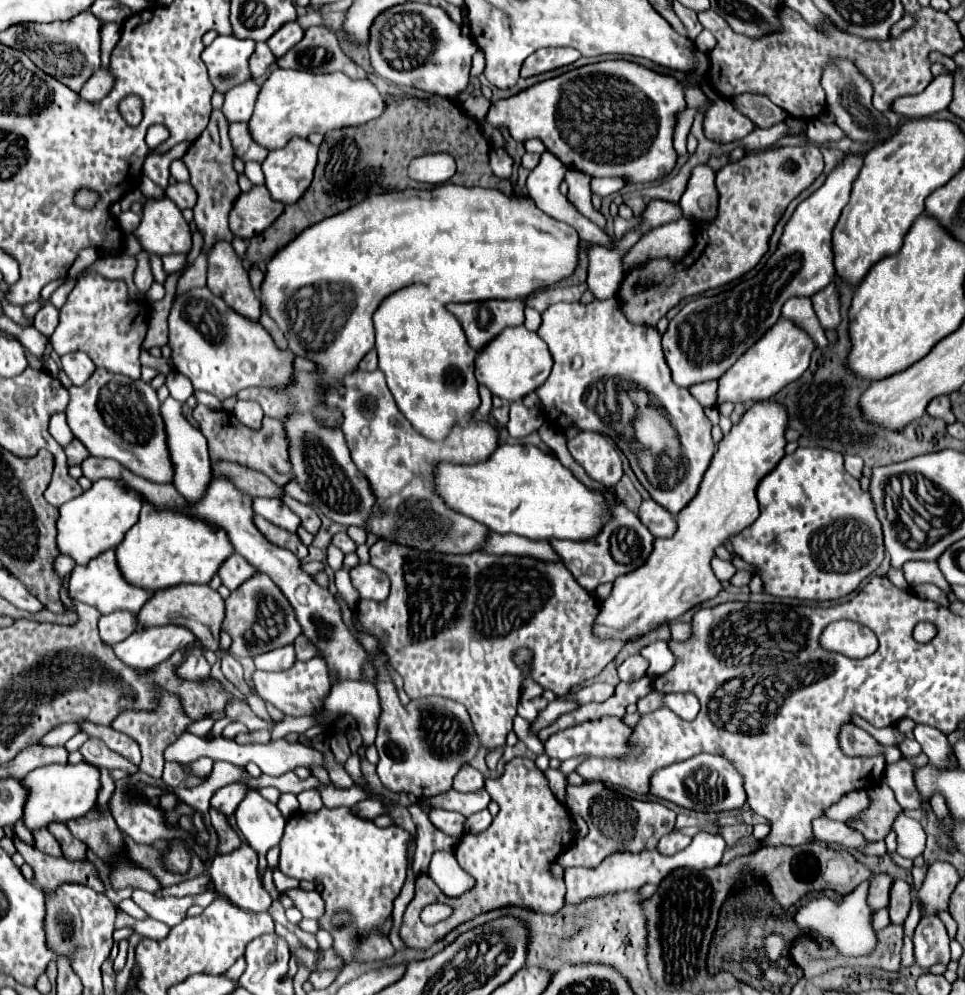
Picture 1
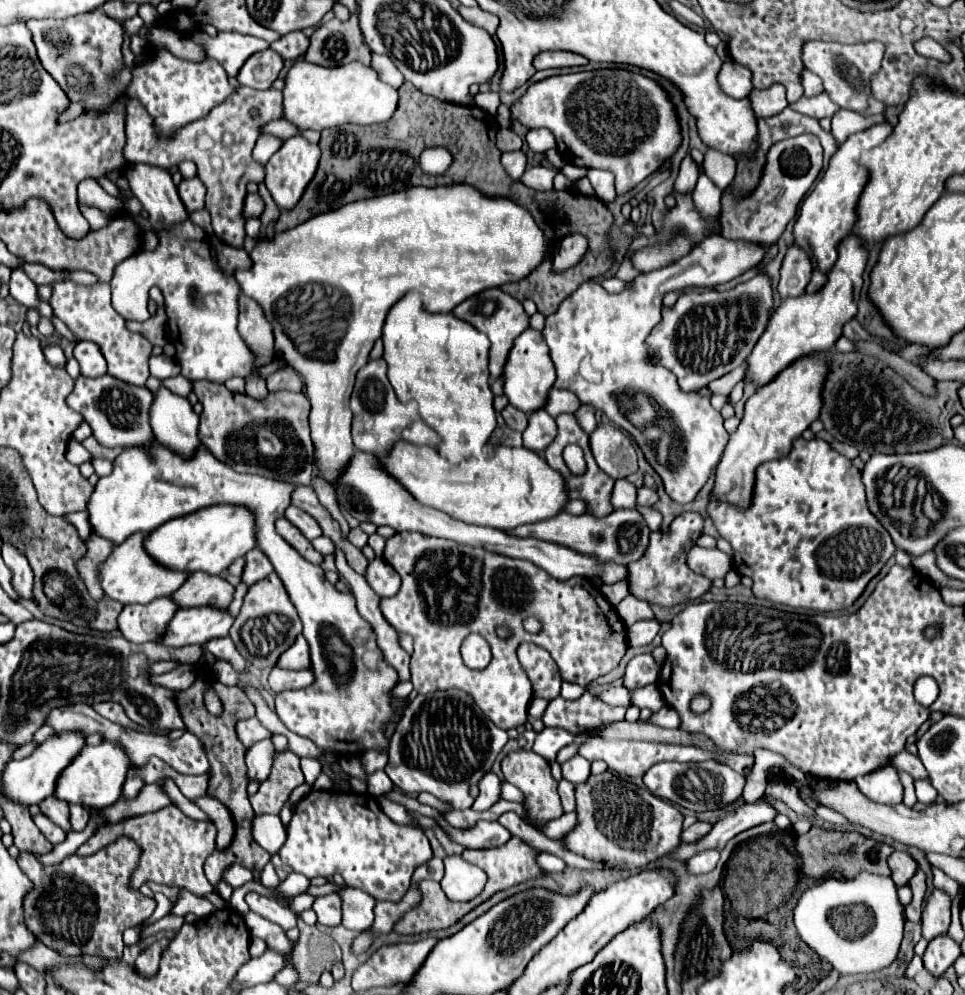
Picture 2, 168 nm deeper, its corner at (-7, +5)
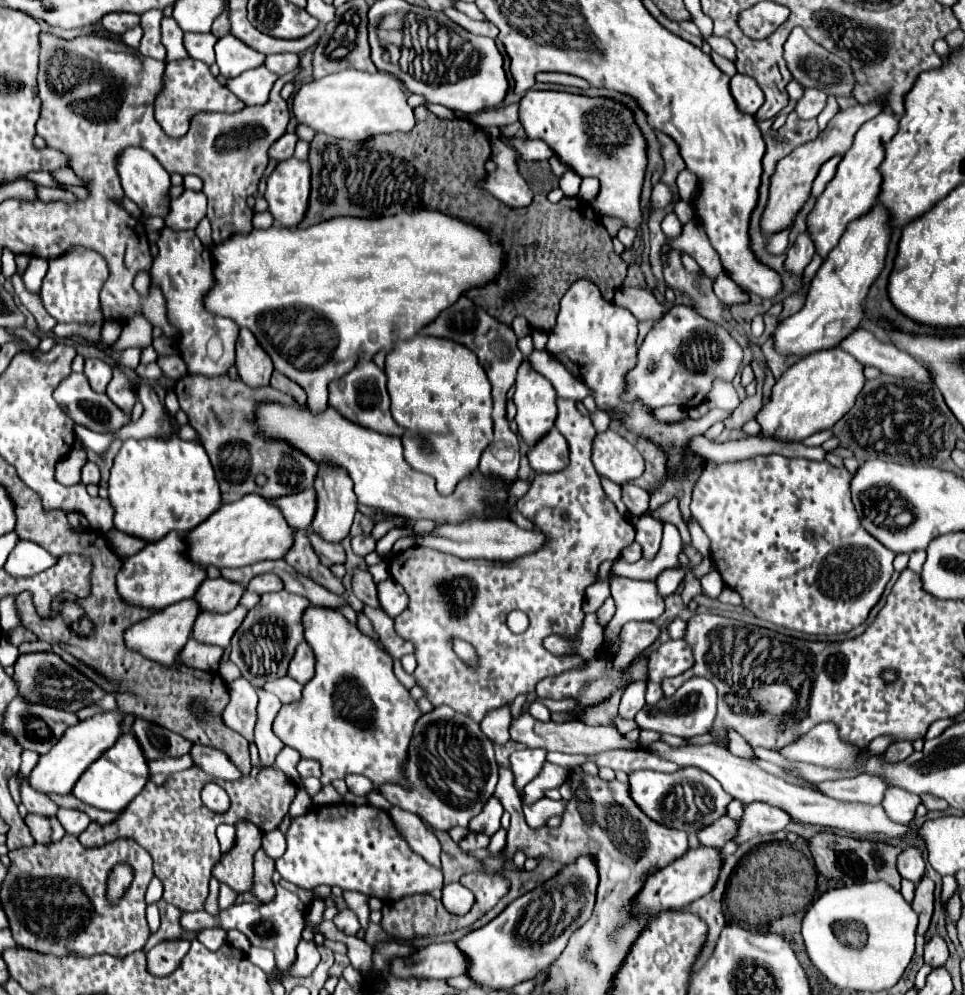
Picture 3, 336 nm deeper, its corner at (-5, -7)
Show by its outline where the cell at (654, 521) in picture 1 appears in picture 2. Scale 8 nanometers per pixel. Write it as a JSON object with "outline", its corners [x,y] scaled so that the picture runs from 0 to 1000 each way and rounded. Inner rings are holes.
{"outline":[[[664,488],[664,490],[660,492],[660,507],[662,507],[662,509],[677,509],[681,503],[683,503],[683,498],[681,498],[681,494],[679,494],[677,490]]]}

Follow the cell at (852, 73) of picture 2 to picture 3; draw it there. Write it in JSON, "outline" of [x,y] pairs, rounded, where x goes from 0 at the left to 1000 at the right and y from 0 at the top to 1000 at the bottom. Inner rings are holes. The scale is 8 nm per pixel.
{"outline":[[[822,28],[822,32],[818,34],[816,42],[813,42],[813,60],[816,66],[822,74],[822,78],[832,84],[834,88],[849,88],[853,92],[857,92],[859,96],[876,96],[876,98],[884,98],[884,88],[886,88],[886,78],[884,78],[884,70],[882,66],[872,60],[869,56],[857,52],[853,46],[845,44],[832,28]]]}

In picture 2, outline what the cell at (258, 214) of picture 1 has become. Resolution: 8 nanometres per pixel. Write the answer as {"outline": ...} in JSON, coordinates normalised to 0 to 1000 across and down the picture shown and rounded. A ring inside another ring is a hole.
{"outline":[[[256,195],[254,199],[254,219],[260,217],[270,217],[273,213],[273,201],[268,195]]]}

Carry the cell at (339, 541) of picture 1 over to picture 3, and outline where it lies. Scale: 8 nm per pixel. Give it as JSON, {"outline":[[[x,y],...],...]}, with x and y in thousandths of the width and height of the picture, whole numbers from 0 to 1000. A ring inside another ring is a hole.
{"outline":[[[368,539],[364,541],[364,551],[370,559],[380,559],[389,553],[389,543],[384,539]]]}

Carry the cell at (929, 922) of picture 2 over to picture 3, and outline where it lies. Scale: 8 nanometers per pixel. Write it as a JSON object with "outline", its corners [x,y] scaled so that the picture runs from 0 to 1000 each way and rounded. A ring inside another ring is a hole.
{"outline":[[[967,941],[961,949],[959,949],[959,967],[965,969],[967,973],[971,971],[977,971],[979,965],[983,963],[983,955],[981,955],[981,949],[975,941]]]}

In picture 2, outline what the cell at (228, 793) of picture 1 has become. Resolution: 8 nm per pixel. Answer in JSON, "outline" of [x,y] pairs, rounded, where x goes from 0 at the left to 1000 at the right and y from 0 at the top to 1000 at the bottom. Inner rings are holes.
{"outline":[[[281,742],[268,744],[264,746],[258,754],[256,754],[256,774],[258,774],[258,782],[260,784],[275,784],[279,780],[281,768],[283,768],[283,746]]]}

